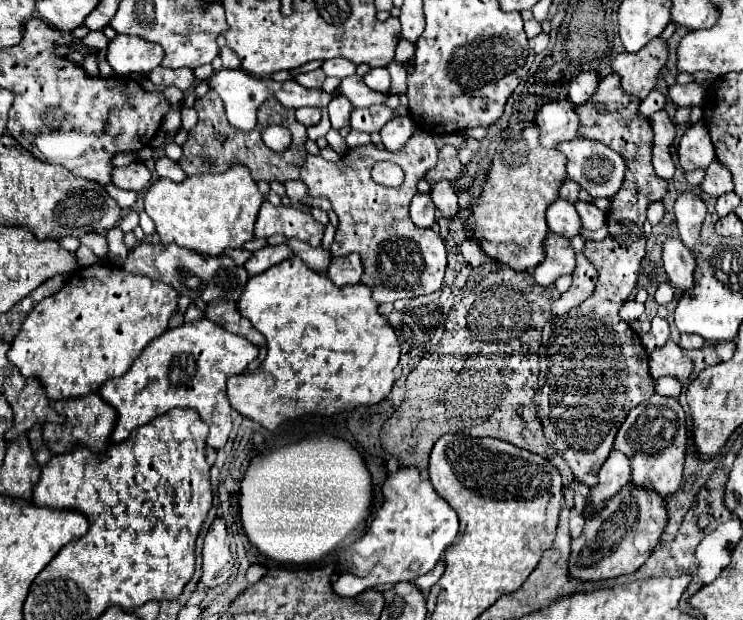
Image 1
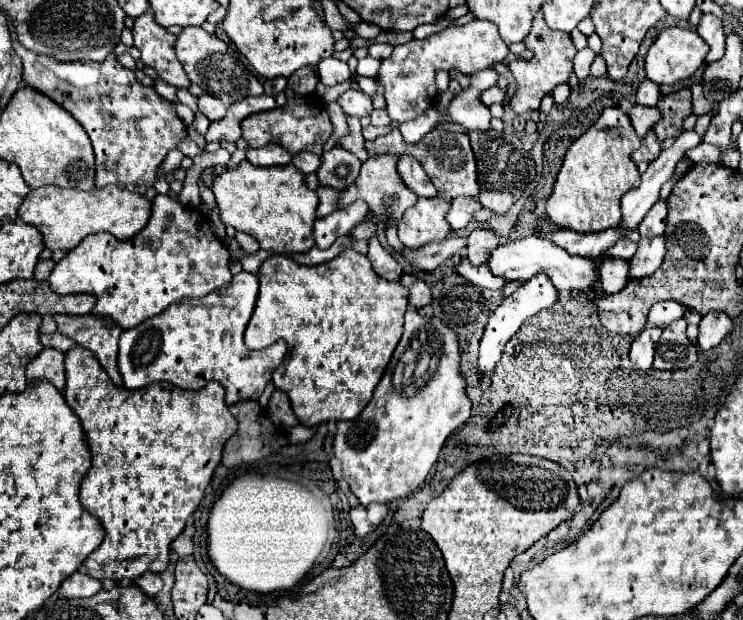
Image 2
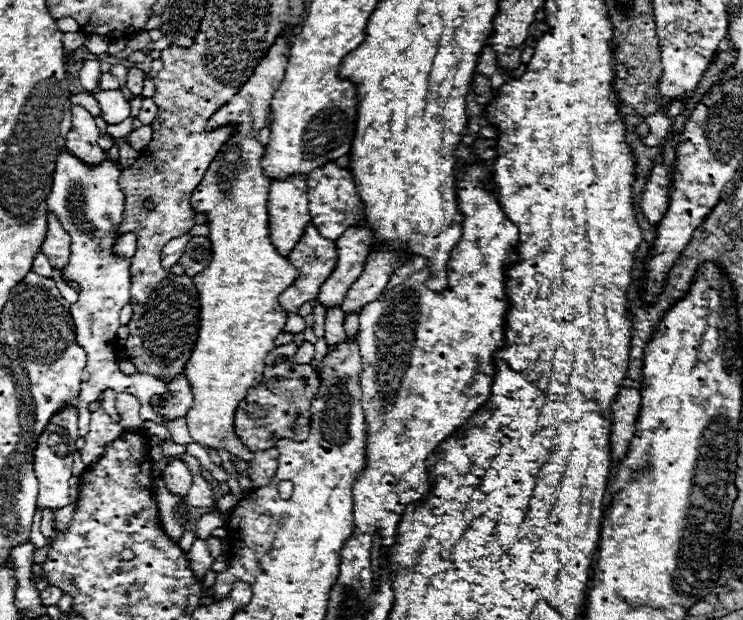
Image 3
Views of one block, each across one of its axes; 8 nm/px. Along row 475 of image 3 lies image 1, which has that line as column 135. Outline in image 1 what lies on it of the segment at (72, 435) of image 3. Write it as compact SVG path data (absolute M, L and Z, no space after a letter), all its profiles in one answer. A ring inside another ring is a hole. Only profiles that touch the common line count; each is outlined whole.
M118 34L106 48L106 60L118 76L128 76L130 72L148 74L160 66L162 58L164 50L158 44L130 34Z

